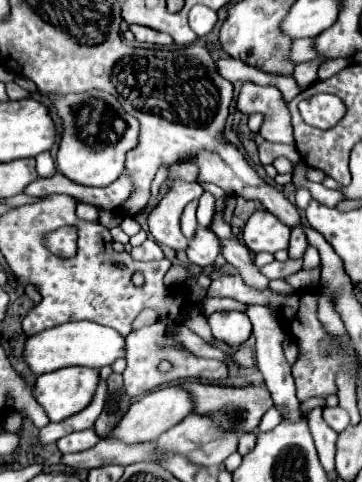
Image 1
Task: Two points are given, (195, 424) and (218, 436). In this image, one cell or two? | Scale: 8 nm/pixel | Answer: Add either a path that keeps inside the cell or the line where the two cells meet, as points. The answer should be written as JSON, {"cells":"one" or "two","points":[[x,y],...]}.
{"cells":"one","points":[[207,435]]}

